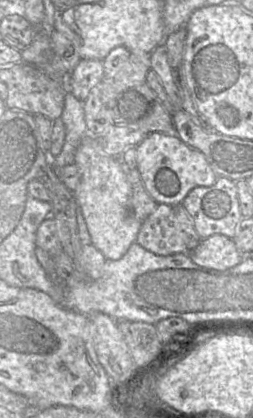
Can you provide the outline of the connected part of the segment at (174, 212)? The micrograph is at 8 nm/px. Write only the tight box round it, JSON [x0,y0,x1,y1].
[136,204,201,255]

